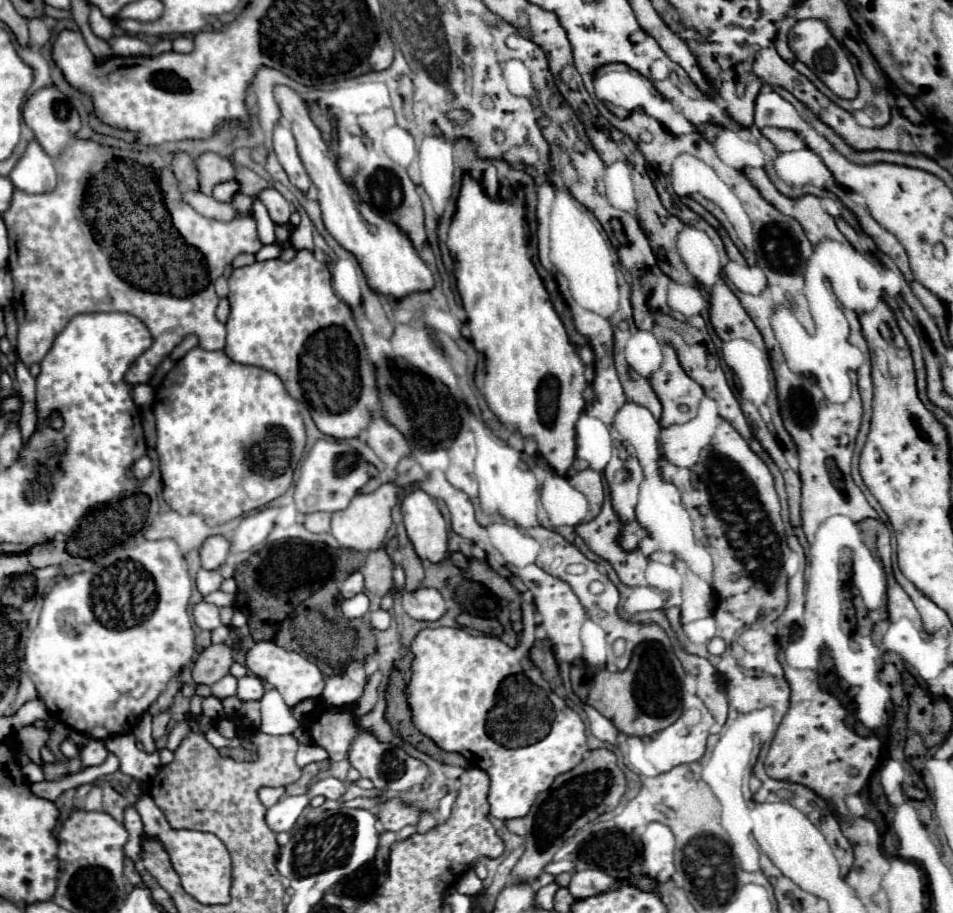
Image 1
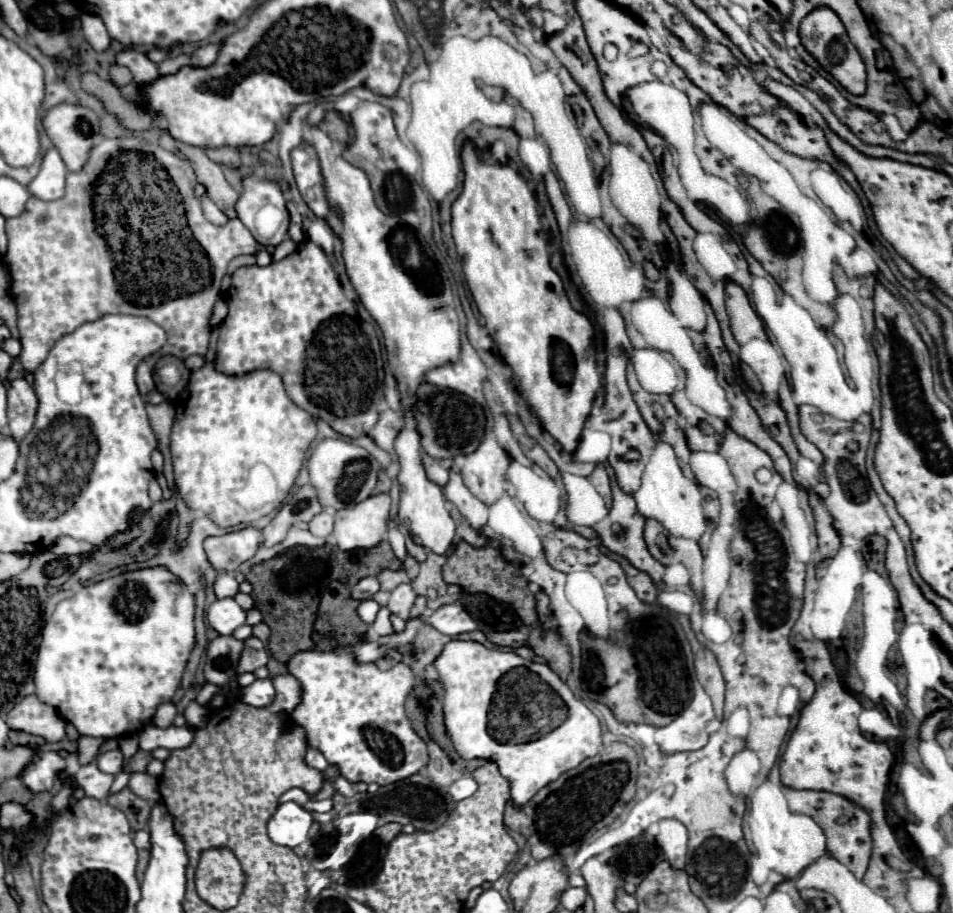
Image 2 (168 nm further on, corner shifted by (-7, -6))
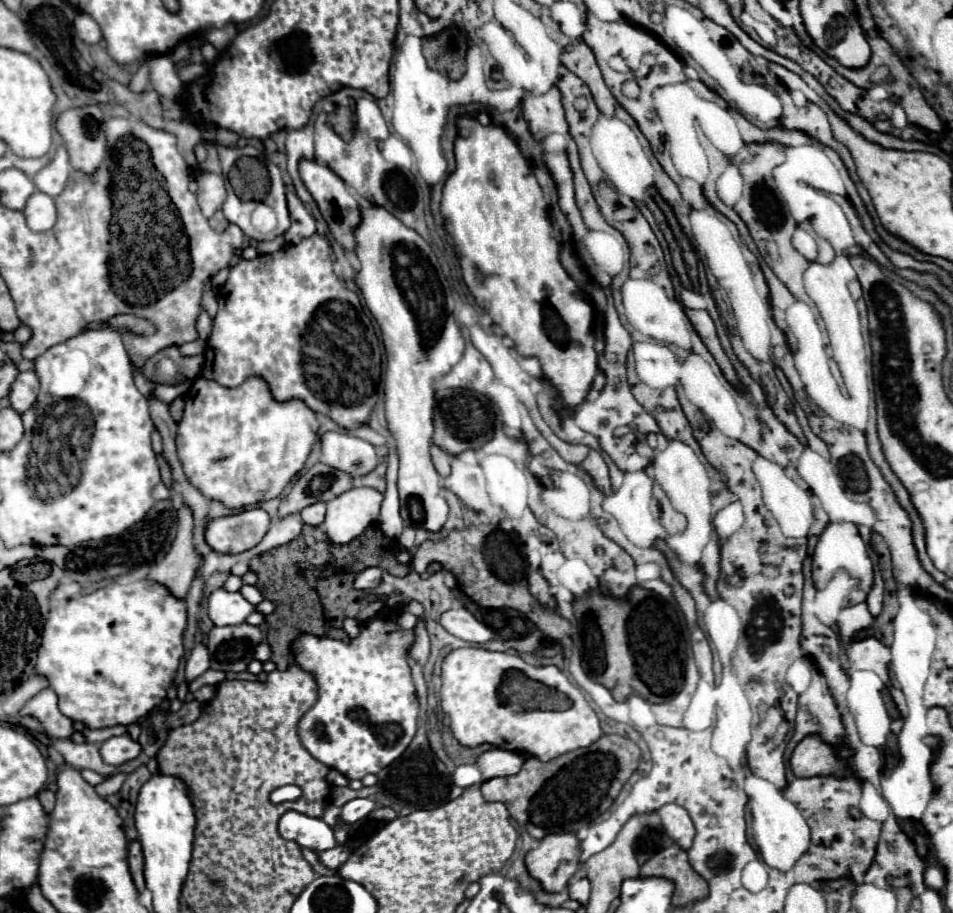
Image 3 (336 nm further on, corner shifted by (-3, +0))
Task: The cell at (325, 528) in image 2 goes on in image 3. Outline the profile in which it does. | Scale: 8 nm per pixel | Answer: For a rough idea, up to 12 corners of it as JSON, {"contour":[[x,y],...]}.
{"contour":[[325,502],[305,506],[305,524],[319,526],[325,520]]}

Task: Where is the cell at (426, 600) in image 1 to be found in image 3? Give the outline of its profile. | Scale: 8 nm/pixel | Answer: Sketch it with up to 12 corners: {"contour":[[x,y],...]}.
{"contour":[[465,608],[441,616],[441,626],[467,642],[495,640]]}

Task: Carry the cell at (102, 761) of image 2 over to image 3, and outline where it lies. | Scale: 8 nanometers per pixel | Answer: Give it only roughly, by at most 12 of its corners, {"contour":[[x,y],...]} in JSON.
{"contour":[[129,734],[101,744],[101,758],[113,766],[137,758],[139,742]]}

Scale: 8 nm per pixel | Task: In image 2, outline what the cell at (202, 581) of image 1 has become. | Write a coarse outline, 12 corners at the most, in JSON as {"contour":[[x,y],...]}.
{"contour":[[229,572],[217,574],[217,598],[235,596],[239,584]]}

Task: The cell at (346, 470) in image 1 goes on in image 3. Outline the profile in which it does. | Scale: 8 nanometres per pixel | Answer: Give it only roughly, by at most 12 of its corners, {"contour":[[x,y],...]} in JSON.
{"contour":[[347,432],[321,438],[321,462],[361,478],[375,448]]}

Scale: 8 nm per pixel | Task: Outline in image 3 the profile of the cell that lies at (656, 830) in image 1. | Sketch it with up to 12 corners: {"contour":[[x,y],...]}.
{"contour":[[665,804],[657,812],[673,842],[689,850],[695,826],[679,804]]}

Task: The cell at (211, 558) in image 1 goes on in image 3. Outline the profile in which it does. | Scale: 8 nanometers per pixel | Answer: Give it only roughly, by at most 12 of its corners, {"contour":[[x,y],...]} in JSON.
{"contour":[[249,508],[211,520],[205,538],[215,552],[257,546],[271,516]]}

